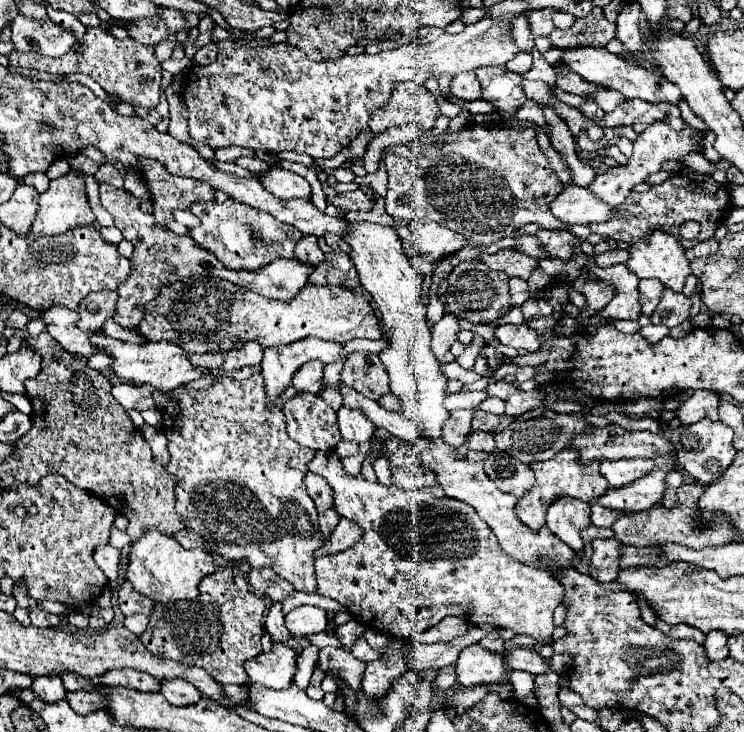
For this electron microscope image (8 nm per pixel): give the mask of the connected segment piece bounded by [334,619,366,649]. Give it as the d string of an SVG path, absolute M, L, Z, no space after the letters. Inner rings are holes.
M350 619L348 623L344 623L344 625L340 625L338 629L336 629L336 637L342 641L342 645L346 647L346 649L350 649L352 645L354 645L354 641L362 635L366 631L366 627L364 625L360 625L356 619Z

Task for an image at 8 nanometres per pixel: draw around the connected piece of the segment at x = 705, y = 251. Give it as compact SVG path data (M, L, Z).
M710 237L710 239L706 239L706 241L696 243L692 249L688 249L688 251L686 251L686 257L688 257L688 261L694 261L694 259L698 259L698 257L714 255L716 251L718 251L718 241L716 241L714 237Z

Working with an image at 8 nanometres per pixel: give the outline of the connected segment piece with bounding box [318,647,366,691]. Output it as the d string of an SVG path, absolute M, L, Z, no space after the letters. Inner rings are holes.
M324 647L324 649L320 649L318 665L322 667L322 671L334 669L334 675L340 677L342 681L346 681L354 691L360 689L366 663L358 661L346 649L336 649L336 647Z

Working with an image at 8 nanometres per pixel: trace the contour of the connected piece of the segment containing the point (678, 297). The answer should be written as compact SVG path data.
M666 289L660 305L656 307L656 311L650 319L652 319L652 323L660 323L660 325L666 325L672 329L690 319L690 307L692 307L690 297Z

